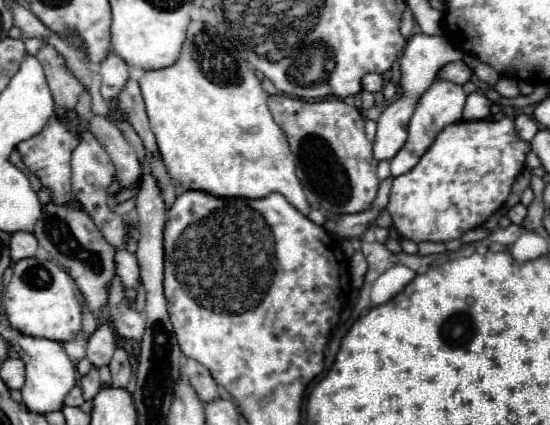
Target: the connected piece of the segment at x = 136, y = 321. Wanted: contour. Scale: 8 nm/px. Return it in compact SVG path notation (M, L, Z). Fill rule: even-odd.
M117 276L113 280L113 284L111 284L111 294L109 294L109 302L107 302L105 310L109 312L111 320L115 320L115 330L123 338L141 342L141 338L145 334L145 320L143 320L143 316L139 312L135 312L131 306L125 304L123 288L121 288Z

